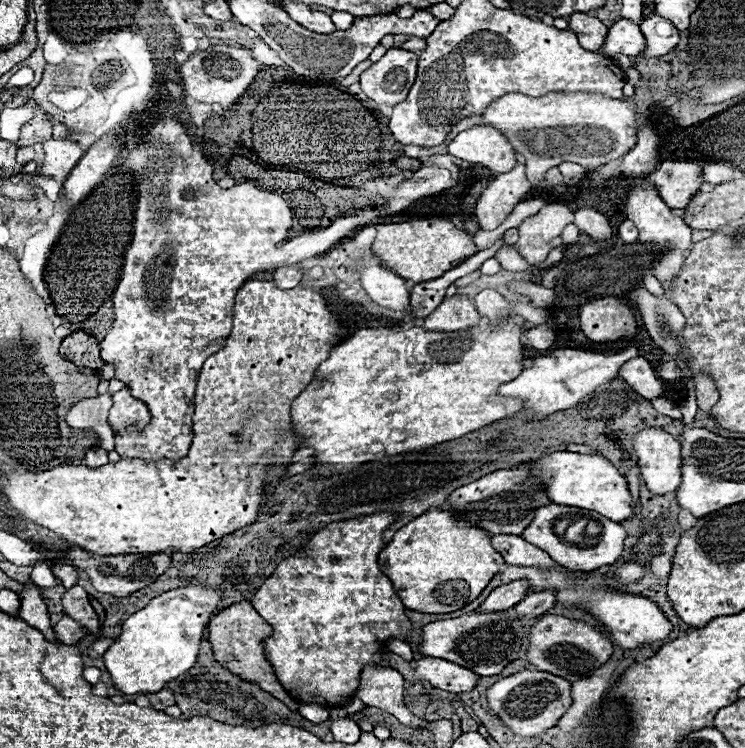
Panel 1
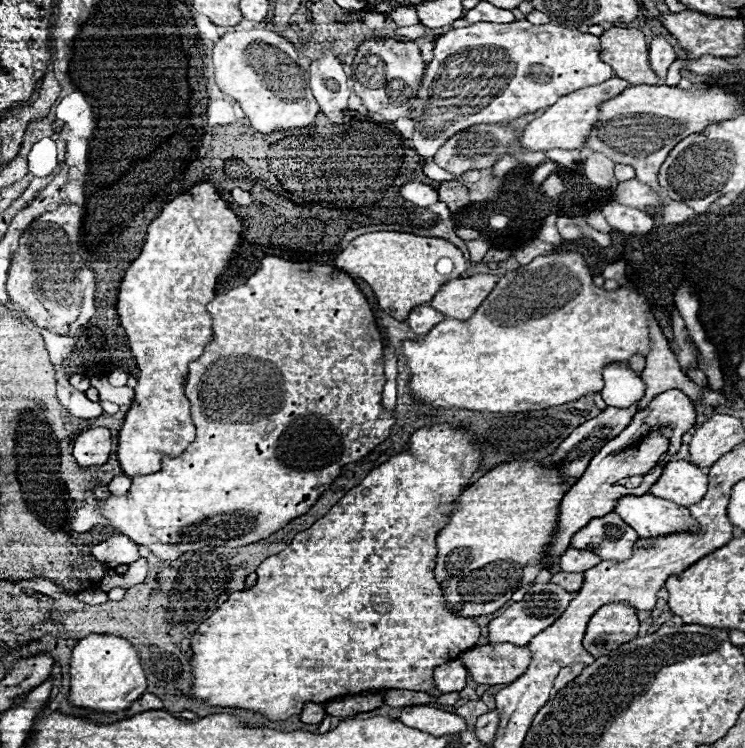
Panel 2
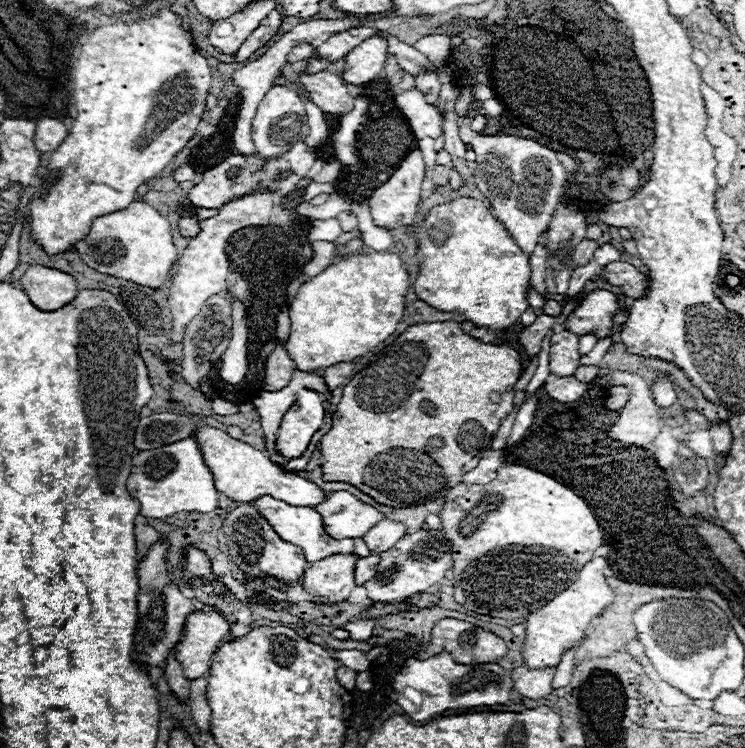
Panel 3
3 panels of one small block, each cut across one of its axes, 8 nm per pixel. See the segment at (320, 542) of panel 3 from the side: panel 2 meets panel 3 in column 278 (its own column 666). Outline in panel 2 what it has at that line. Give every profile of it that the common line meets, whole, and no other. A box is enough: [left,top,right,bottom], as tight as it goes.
[614,494,698,540]

